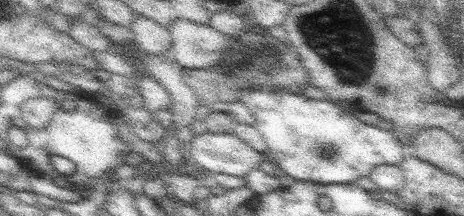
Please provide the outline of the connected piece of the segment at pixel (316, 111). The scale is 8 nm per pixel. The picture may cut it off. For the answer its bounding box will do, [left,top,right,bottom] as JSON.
[239,87,407,185]

